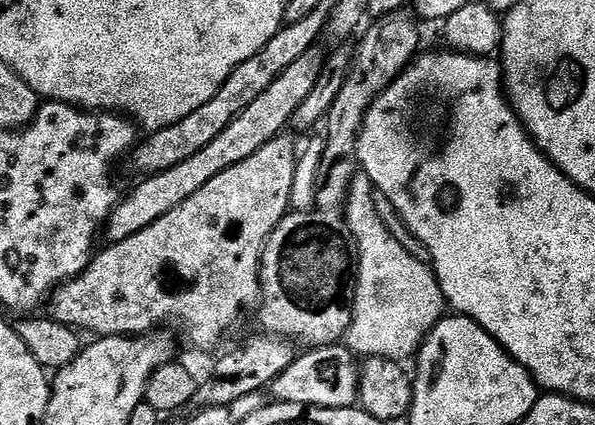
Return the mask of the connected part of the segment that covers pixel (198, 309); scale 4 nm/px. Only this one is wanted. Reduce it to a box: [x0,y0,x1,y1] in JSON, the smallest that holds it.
[46,134,298,348]

